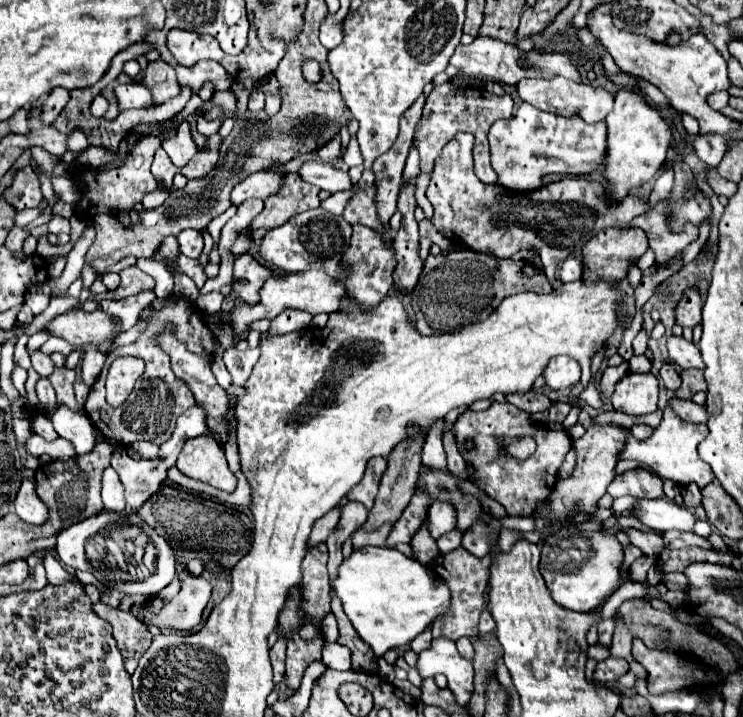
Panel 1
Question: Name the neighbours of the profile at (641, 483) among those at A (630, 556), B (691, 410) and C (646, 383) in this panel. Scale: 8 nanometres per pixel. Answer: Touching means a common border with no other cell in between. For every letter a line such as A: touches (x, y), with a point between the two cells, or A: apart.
A: apart
B: apart
C: apart

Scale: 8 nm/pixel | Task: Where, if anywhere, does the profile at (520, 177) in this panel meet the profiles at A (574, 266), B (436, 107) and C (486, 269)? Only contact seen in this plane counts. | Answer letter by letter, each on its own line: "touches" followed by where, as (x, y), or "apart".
A: apart
B: touches (489, 145)
C: apart

